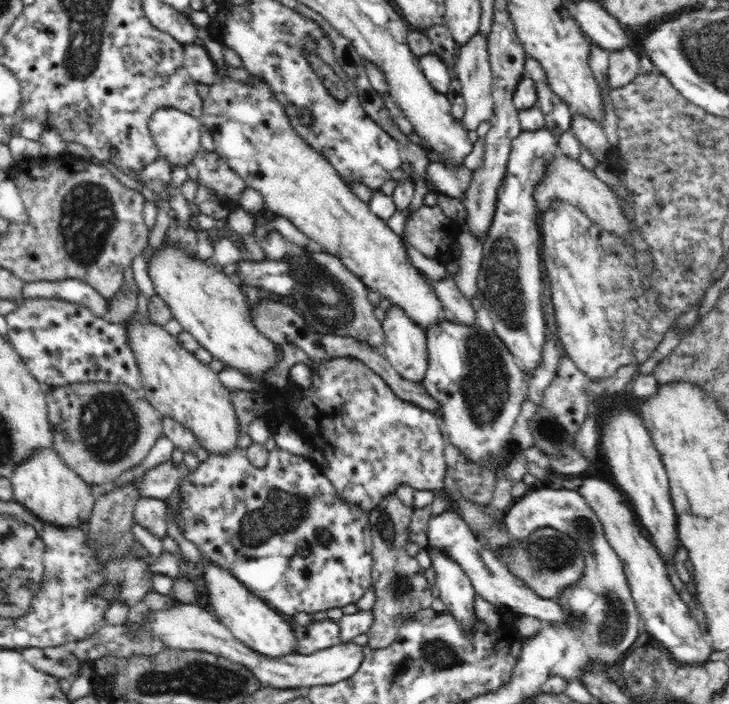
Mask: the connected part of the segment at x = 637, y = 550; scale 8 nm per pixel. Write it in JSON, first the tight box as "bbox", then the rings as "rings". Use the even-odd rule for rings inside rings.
{"bbox":[563,473,713,666],"rings":[[[588,473],[566,477],[563,486],[564,489],[578,492],[584,497],[587,505],[602,523],[607,541],[622,561],[631,595],[653,643],[666,648],[670,656],[682,665],[694,666],[708,662],[713,651],[711,636],[700,627],[688,605],[680,598],[656,547],[642,536],[627,496],[612,482],[606,482]]]}

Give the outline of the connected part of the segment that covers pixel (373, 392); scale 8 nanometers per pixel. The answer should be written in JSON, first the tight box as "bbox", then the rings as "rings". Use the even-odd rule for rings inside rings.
{"bbox":[267,357,447,511],"rings":[[[351,357],[323,360],[318,370],[312,371],[310,387],[303,388],[291,381],[286,387],[274,388],[267,399],[270,419],[286,422],[310,441],[313,453],[323,455],[323,473],[336,487],[338,495],[352,505],[372,511],[404,483],[418,491],[442,491],[447,474],[446,444],[437,418],[430,411],[396,396],[384,379],[360,360]]]}

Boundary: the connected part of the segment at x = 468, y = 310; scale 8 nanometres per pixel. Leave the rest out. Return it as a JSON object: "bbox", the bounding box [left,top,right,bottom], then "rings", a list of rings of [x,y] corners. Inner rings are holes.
{"bbox":[430,273,475,325],"rings":[[[448,273],[444,280],[430,280],[430,283],[432,283],[432,289],[434,289],[436,297],[440,299],[442,306],[445,308],[448,319],[460,321],[464,325],[475,323],[475,311],[472,309],[471,302],[462,295],[462,292],[459,292],[451,274]]]}

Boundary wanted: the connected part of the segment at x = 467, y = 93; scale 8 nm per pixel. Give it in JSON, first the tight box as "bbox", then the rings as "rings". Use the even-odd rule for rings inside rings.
{"bbox":[457,31,493,132],"rings":[[[478,31],[474,36],[471,36],[471,39],[467,40],[467,43],[460,47],[457,54],[457,78],[461,84],[462,97],[464,97],[464,116],[462,116],[460,124],[466,129],[466,132],[469,130],[476,131],[480,122],[489,121],[493,115],[493,74],[487,38]]]}

